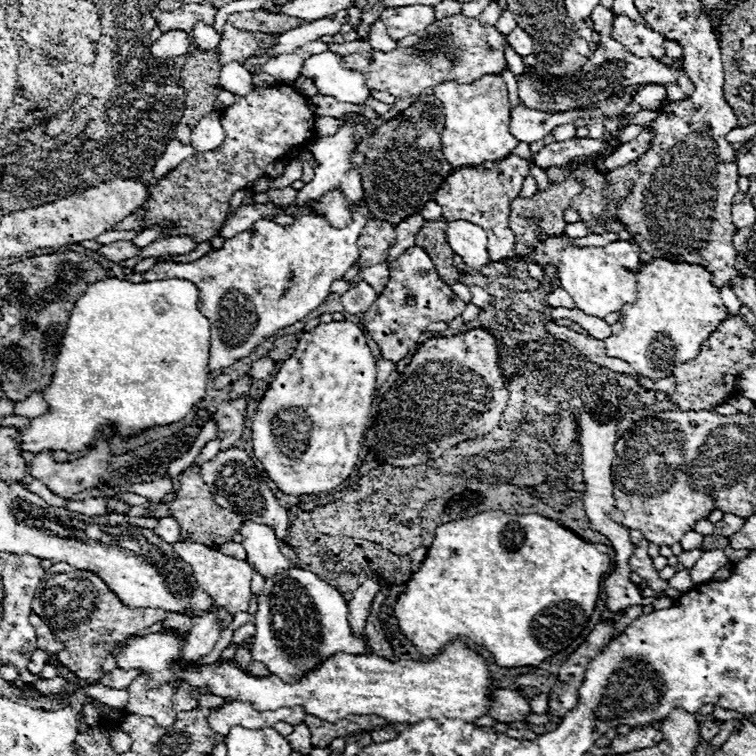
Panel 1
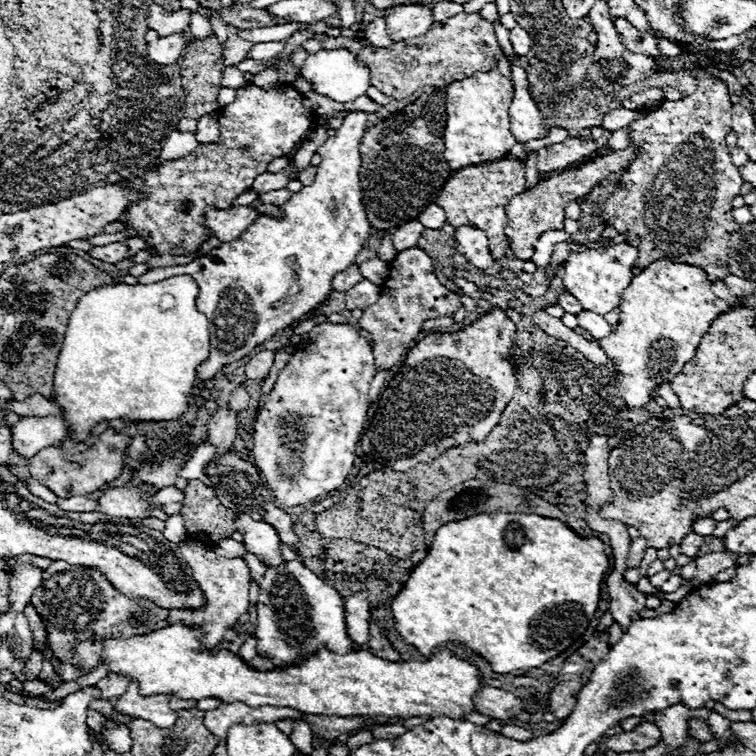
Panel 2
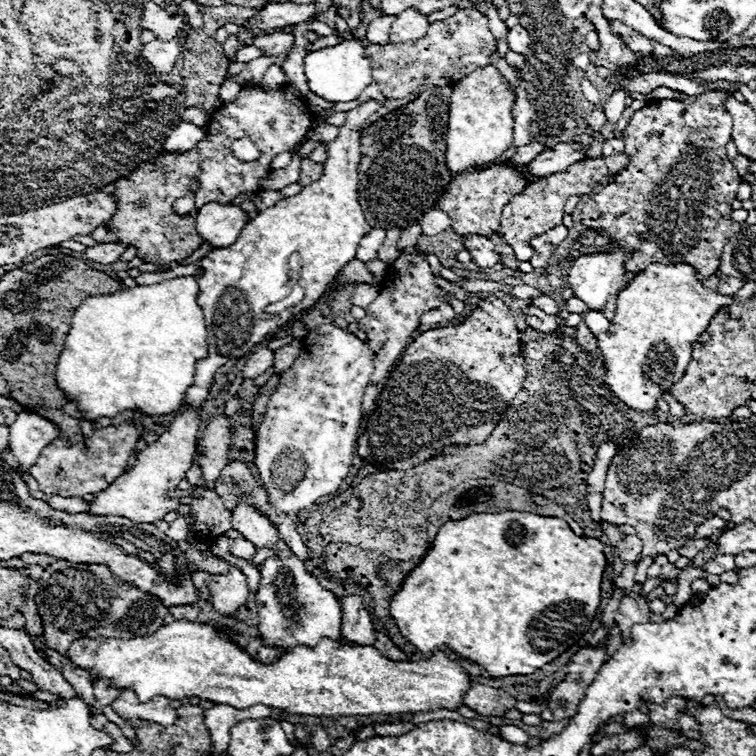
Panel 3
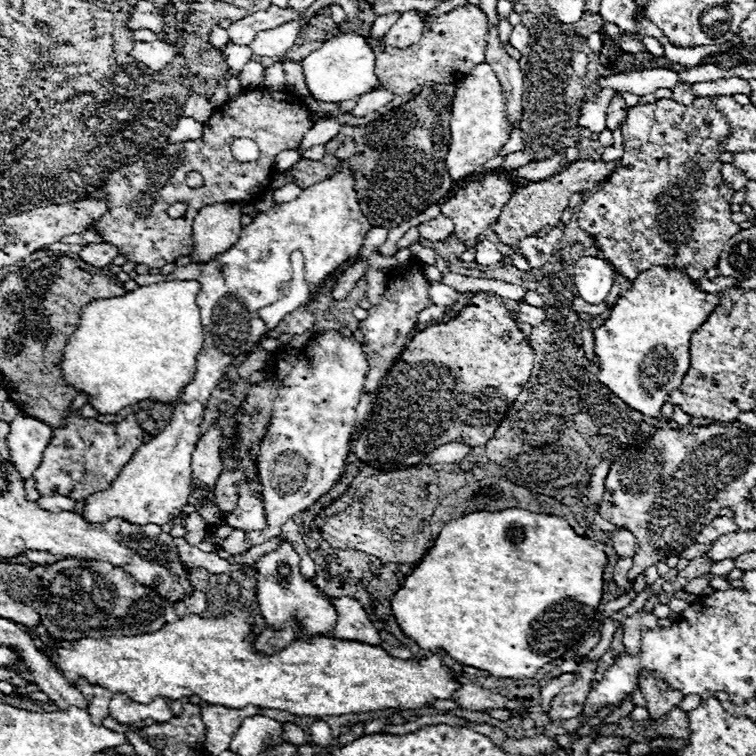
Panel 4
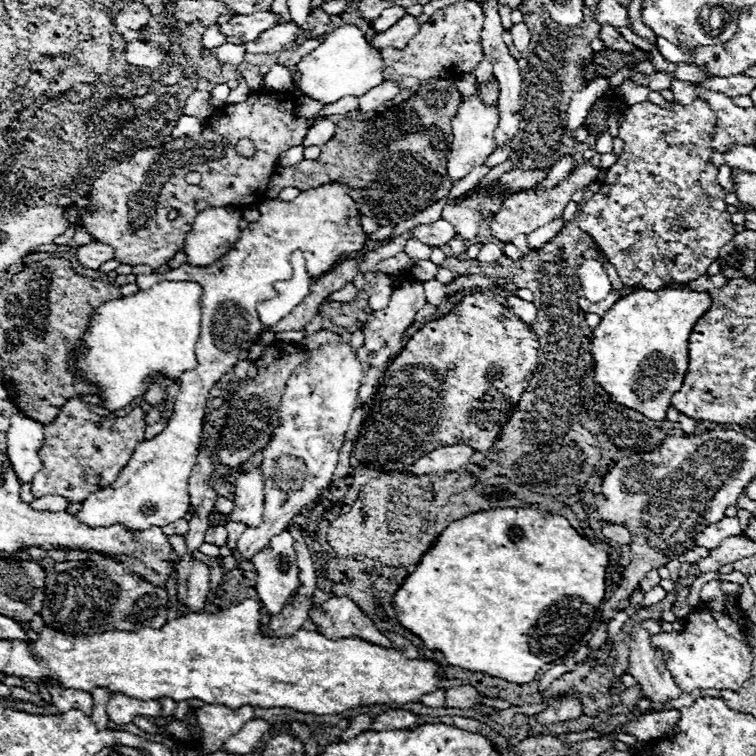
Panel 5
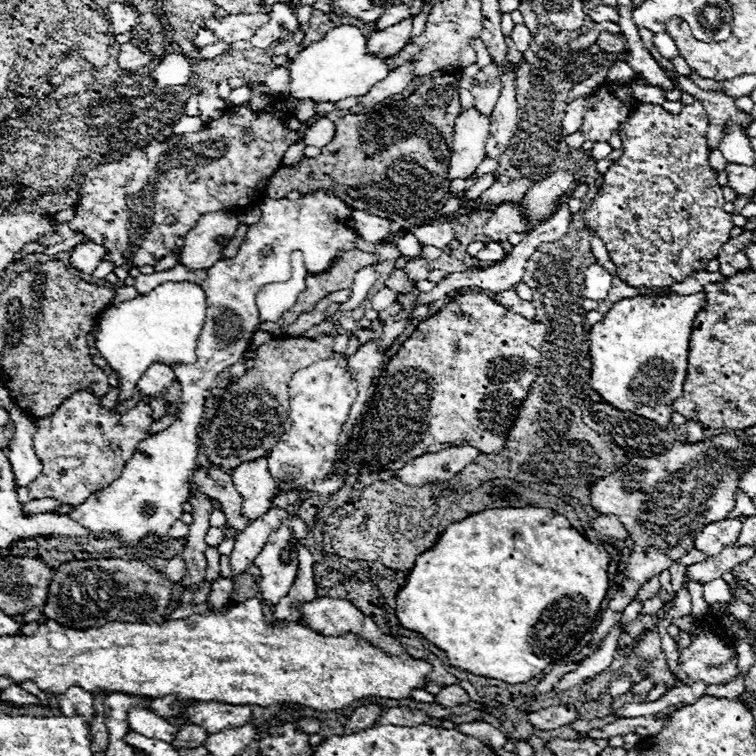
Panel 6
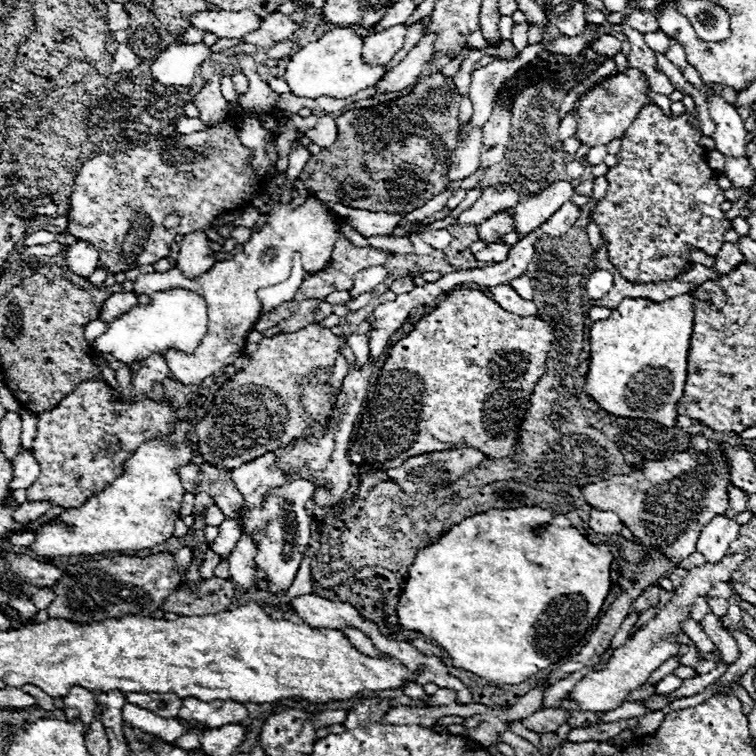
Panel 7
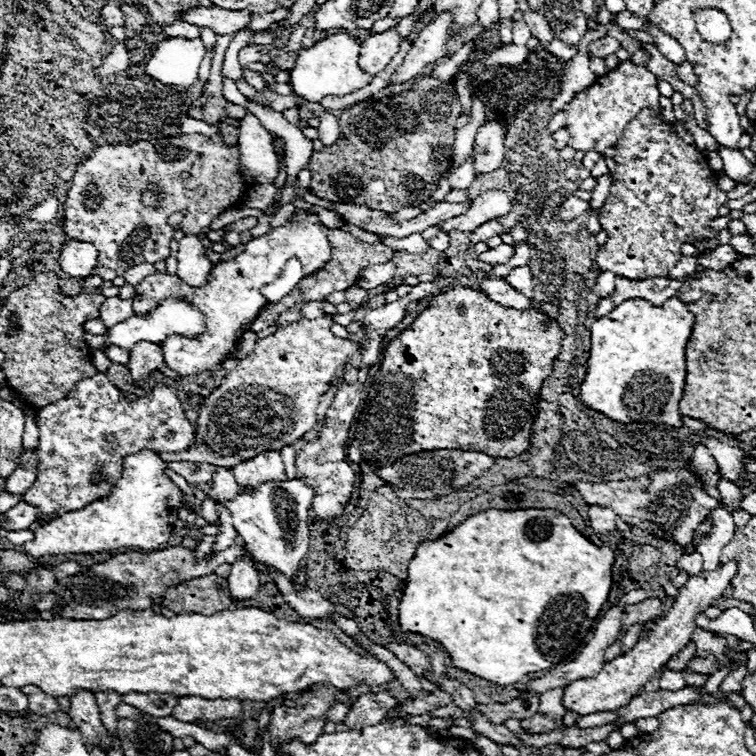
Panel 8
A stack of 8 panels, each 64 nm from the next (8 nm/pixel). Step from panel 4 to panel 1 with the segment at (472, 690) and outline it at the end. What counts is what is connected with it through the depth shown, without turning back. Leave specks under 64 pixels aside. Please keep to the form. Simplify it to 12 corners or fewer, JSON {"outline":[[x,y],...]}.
{"outline":[[496,688],[488,714],[498,722],[524,722],[528,700]]}

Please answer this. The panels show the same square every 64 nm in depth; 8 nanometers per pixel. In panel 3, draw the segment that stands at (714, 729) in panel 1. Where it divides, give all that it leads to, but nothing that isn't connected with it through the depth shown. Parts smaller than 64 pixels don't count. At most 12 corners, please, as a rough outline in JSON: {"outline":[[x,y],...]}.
{"outline":[[680,714],[678,722],[682,736],[698,740],[698,722]]}

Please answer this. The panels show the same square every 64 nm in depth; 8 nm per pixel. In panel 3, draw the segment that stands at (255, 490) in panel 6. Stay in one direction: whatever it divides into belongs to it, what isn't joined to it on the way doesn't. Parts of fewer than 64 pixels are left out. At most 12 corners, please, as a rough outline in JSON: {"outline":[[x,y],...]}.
{"outline":[[252,506],[232,510],[232,528],[254,548],[276,548],[278,532]]}

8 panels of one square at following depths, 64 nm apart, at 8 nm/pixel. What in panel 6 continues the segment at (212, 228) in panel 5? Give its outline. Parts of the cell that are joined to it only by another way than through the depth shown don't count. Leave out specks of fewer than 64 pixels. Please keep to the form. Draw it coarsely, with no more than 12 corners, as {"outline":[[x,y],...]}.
{"outline":[[232,210],[204,214],[184,236],[180,264],[210,268],[238,230]]}

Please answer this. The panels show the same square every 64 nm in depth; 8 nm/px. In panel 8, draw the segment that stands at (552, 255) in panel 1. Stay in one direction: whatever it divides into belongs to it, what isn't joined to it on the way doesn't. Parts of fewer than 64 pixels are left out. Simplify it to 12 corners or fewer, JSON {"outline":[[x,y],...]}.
{"outline":[[614,272],[596,276],[594,292],[600,298],[614,292]]}

